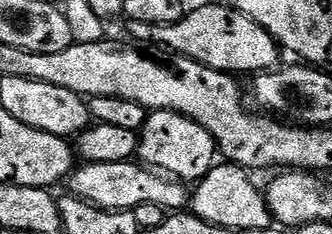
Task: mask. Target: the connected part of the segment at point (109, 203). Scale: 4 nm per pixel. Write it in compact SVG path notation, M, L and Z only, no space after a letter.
M139 162L84 163L77 166L66 180L67 190L76 199L104 211L134 211L140 205L160 206L165 213L180 213L189 206L190 191L183 182L157 173Z

